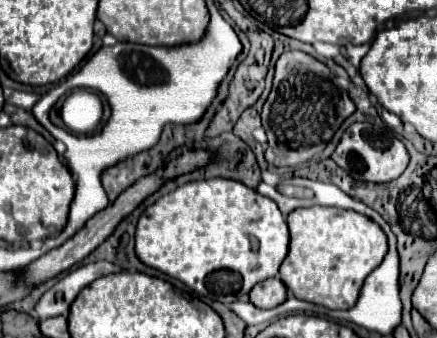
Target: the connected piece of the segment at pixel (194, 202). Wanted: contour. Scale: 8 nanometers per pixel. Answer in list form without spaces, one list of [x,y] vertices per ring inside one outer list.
[[[191,181],[177,187],[173,193],[163,195],[143,211],[135,231],[135,253],[145,265],[183,281],[199,295],[231,305],[233,301],[247,301],[247,293],[257,283],[279,273],[279,265],[289,249],[289,229],[285,223],[285,215],[273,201],[245,185],[239,185],[239,181]]]

